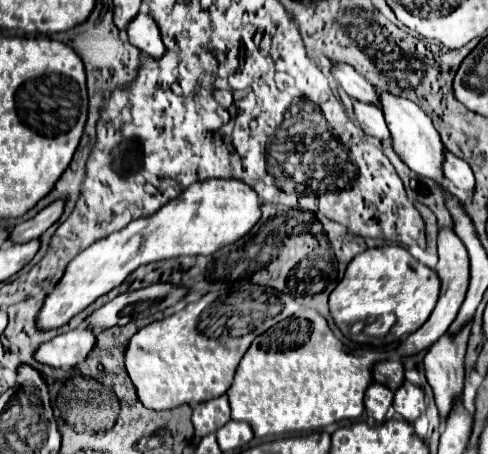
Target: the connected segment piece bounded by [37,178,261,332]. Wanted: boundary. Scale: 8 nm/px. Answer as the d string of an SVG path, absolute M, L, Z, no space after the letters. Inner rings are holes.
M233 178L195 182L181 192L181 196L165 204L157 214L133 220L125 230L107 236L77 254L37 314L37 328L45 332L65 326L75 314L119 286L139 266L177 256L211 256L243 238L259 222L259 218L261 208L257 192L245 182Z

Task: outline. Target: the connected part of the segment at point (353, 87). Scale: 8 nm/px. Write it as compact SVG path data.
M333 64L333 66L331 66L331 74L333 74L333 76L337 78L337 82L347 90L347 94L349 94L351 98L379 106L375 88L373 88L361 74L357 74L353 66L349 66L349 64Z

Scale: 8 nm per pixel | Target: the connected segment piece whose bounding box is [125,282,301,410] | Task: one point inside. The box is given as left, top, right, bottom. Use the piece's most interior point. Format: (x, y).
(190, 357)

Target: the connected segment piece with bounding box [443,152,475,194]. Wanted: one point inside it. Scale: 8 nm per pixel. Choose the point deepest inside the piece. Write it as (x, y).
(457, 171)

